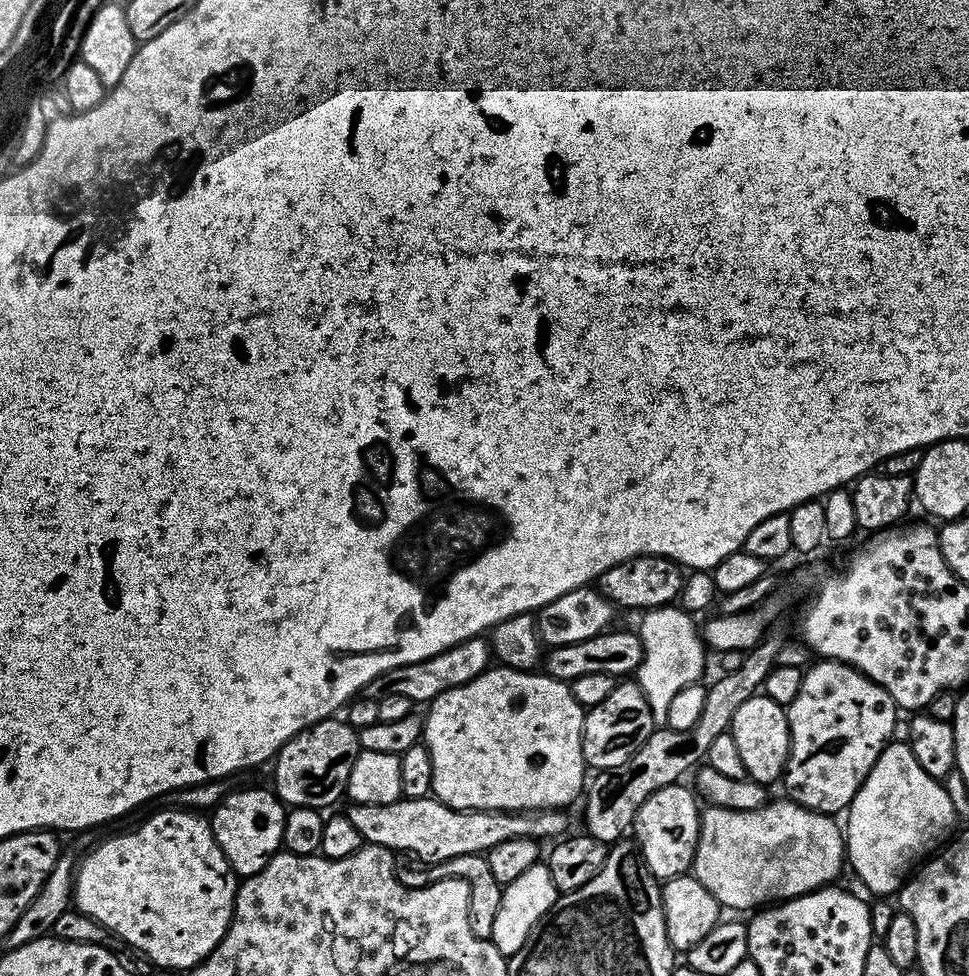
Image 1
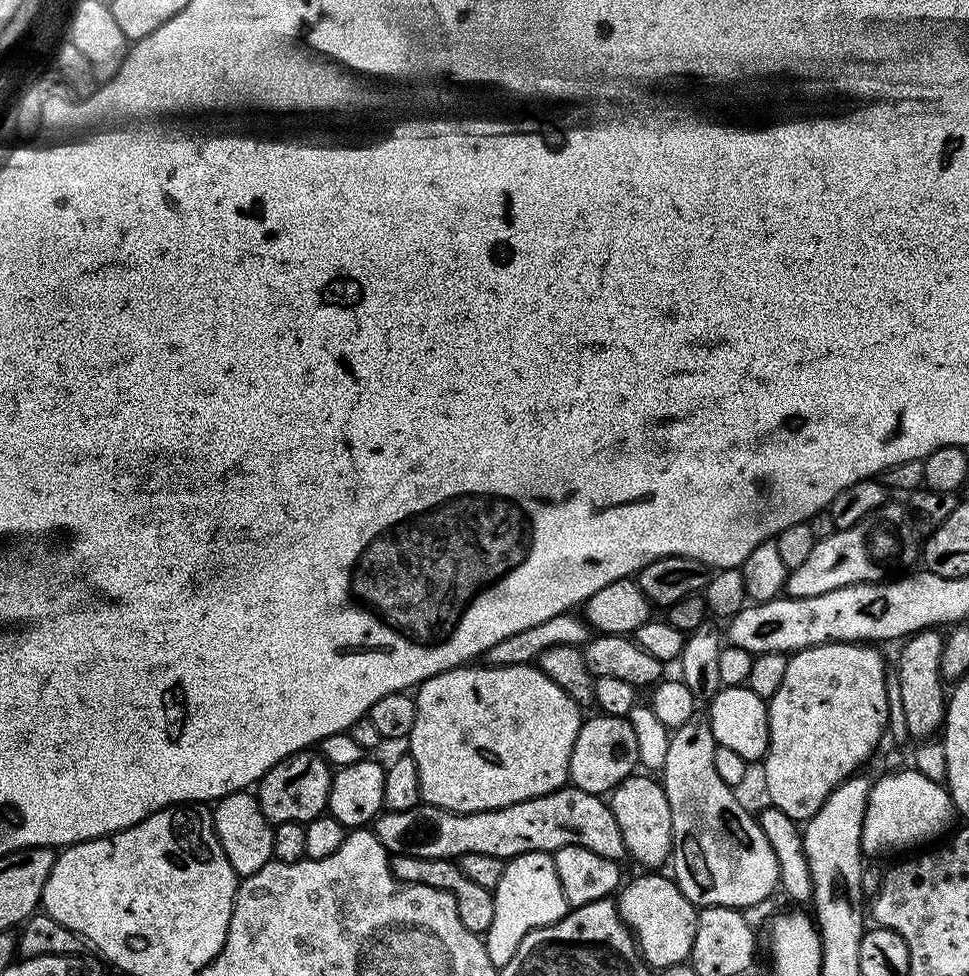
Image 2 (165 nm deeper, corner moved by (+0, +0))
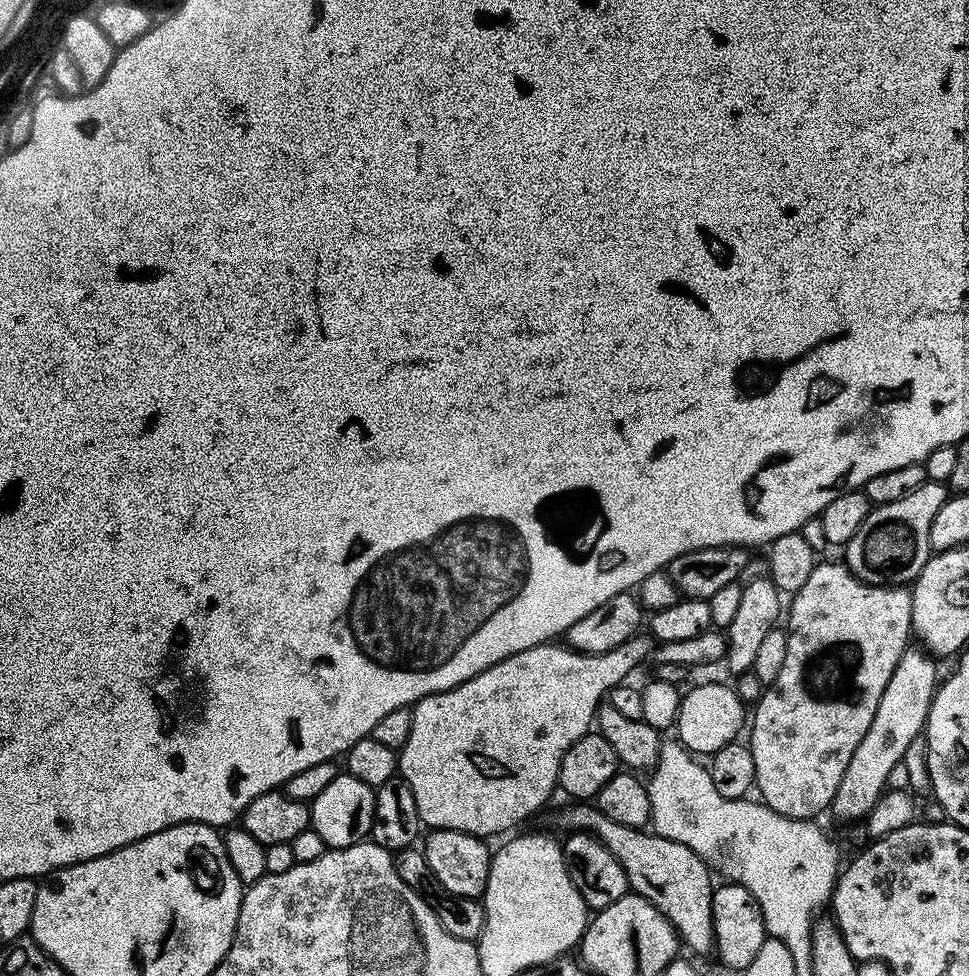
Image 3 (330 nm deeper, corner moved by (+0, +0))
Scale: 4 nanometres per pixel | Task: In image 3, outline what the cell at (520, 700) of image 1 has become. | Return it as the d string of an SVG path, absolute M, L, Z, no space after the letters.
M638 634L633 640L627 640L627 642L622 646L618 646L614 650L610 650L609 652L603 652L602 654L586 654L585 652L576 652L574 649L567 647L560 642L535 644L535 646L530 650L522 650L518 654L514 654L510 658L506 658L502 662L498 662L494 666L490 666L488 669L486 669L486 671L479 672L479 674L477 674L474 678L470 678L466 682L462 682L458 686L454 686L450 690L446 690L445 692L432 692L426 698L417 700L414 707L412 708L412 725L410 726L410 738L406 738L406 746L404 748L399 749L398 752L398 772L399 775L404 777L404 781L407 782L407 784L410 786L411 792L414 793L414 802L418 802L418 814L420 815L421 825L427 826L429 829L432 830L438 828L449 828L450 830L458 830L459 832L469 832L471 836L479 836L481 838L493 838L492 836L498 835L499 832L509 831L508 833L511 833L513 830L516 830L511 830L511 828L516 828L519 826L520 823L523 822L523 820L530 819L531 816L534 815L535 812L538 811L539 808L542 807L543 804L551 798L552 791L554 793L557 791L560 782L560 767L562 766L562 758L566 758L566 750L570 750L570 746L574 746L574 742L578 742L578 738L582 738L583 736L588 735L590 729L593 727L596 718L596 710L600 707L602 701L605 699L606 693L611 689L617 688L618 685L625 683L625 681L629 679L628 675L630 675L631 672L634 671L635 668L638 667L639 664L647 658L647 656L649 659L649 657L653 655L653 641L649 639L647 635L645 636L646 637L644 637L644 634Z

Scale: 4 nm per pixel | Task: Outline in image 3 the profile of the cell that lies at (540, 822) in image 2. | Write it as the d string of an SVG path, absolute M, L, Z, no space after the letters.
M584 802L572 806L565 814L564 820L573 824L573 829L591 832L597 836L618 858L622 870L626 870L628 887L633 893L646 898L676 928L681 945L692 952L711 953L714 948L712 938L712 893L714 883L709 865L694 850L682 846L682 842L670 842L670 838L657 836L651 830L641 830L622 826L606 814L602 814L591 803Z

